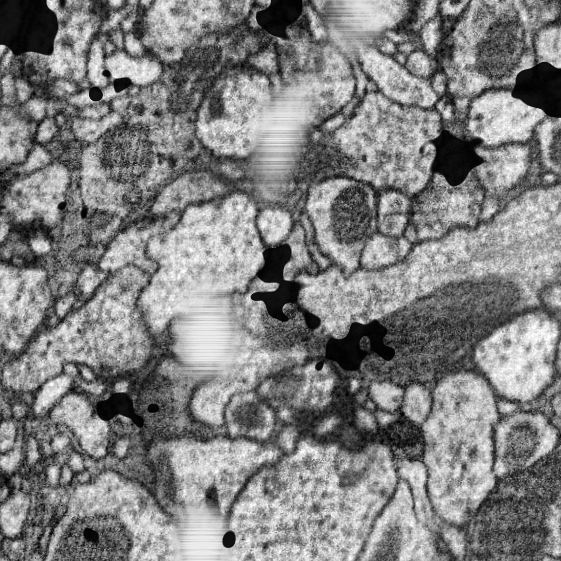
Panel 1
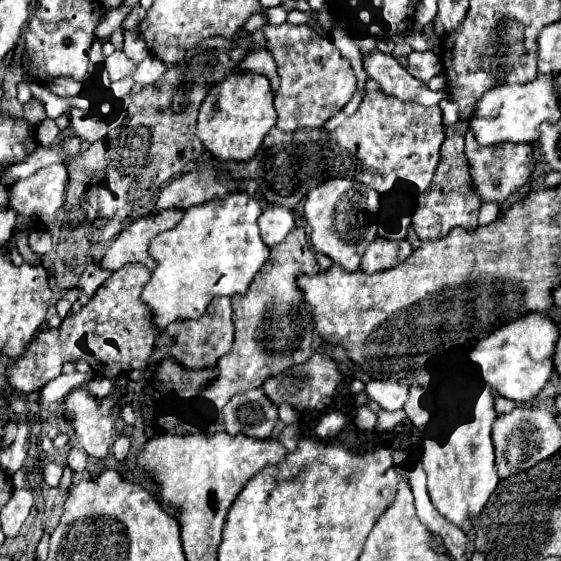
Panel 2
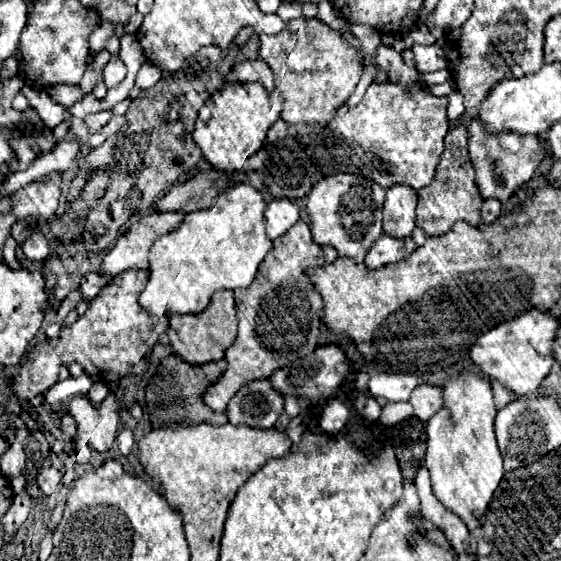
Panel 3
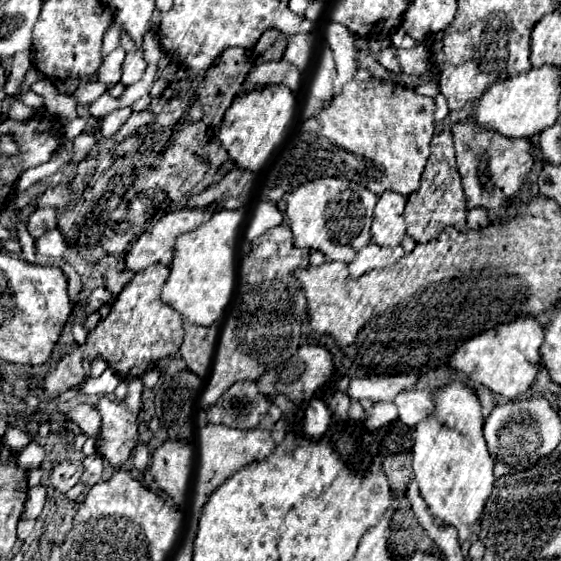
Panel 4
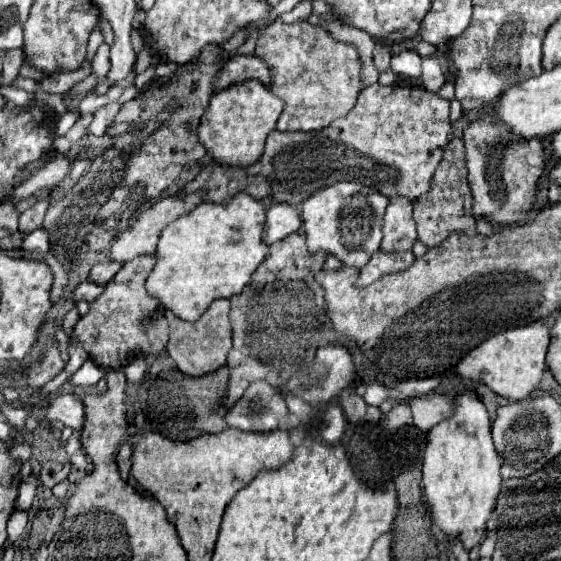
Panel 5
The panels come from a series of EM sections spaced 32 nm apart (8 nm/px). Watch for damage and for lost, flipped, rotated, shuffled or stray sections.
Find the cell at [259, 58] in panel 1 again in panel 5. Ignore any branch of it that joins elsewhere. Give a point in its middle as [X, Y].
[242, 68]

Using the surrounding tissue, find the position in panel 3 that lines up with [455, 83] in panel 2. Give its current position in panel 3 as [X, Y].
[458, 76]

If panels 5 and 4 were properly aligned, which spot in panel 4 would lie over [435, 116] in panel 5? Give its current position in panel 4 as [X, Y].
[422, 112]

